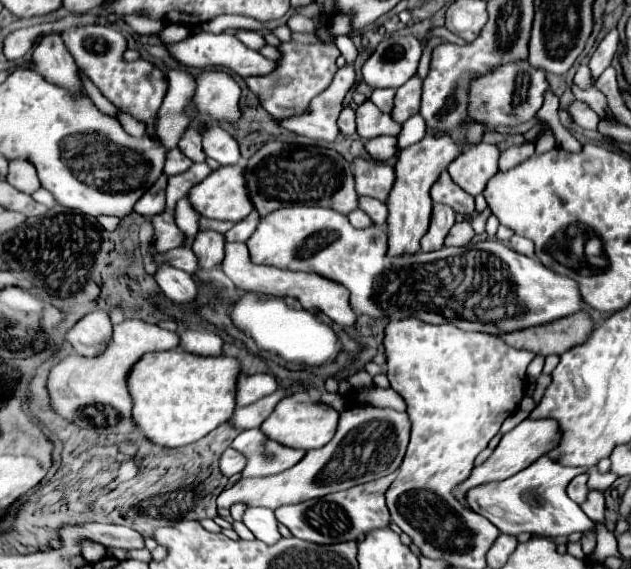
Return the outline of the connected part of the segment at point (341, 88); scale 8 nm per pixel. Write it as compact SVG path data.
M353 65L341 67L335 73L335 79L331 81L331 85L311 101L311 107L307 113L279 123L297 135L333 143L339 135L337 119L343 111L343 99L347 91L353 87L353 83L355 83L355 67Z

